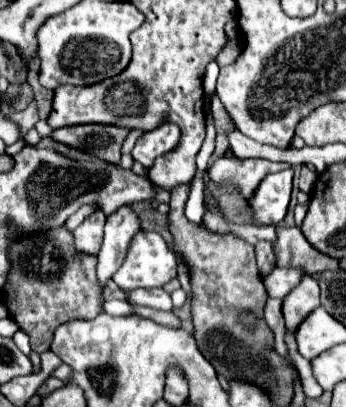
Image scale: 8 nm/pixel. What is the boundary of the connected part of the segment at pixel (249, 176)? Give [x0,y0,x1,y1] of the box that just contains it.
[209,158,289,198]

